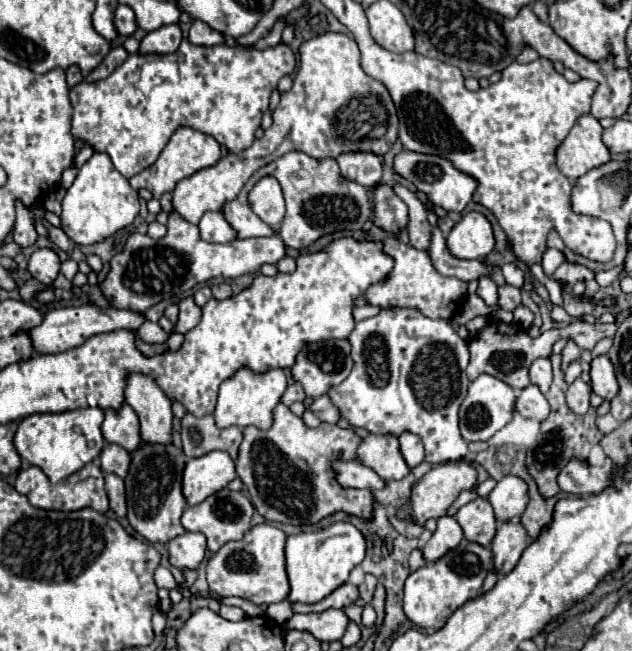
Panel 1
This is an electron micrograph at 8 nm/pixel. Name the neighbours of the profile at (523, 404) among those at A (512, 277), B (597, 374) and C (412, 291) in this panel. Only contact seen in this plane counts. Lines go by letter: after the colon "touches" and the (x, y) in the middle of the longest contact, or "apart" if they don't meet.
A: apart
B: apart
C: apart

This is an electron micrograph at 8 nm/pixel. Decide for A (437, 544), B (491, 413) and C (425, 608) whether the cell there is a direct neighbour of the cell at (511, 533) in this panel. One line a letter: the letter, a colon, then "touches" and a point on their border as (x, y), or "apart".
A: apart
B: apart
C: touches (492, 556)

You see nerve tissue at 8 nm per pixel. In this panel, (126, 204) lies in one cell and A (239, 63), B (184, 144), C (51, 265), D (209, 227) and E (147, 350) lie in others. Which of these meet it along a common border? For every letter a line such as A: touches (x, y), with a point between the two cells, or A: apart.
A: touches (112, 163)
B: touches (131, 185)
C: apart
D: apart
E: apart

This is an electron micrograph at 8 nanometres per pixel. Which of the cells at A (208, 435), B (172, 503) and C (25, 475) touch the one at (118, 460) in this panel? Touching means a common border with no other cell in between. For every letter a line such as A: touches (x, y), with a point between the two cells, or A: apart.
A: apart
B: touches (128, 465)
C: touches (100, 468)

